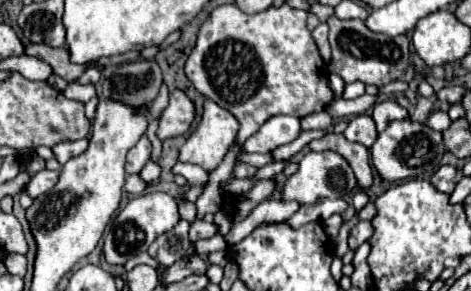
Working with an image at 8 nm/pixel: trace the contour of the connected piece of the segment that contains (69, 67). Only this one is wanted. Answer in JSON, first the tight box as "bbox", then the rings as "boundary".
{"bbox":[26,44,90,82],"boundary":[[[30,44],[30,46],[26,46],[26,54],[48,62],[52,66],[54,74],[64,78],[66,82],[78,80],[82,76],[82,72],[90,66],[90,64],[76,66],[74,62],[70,62],[68,48],[52,48],[52,46],[46,46],[46,44]]]}

